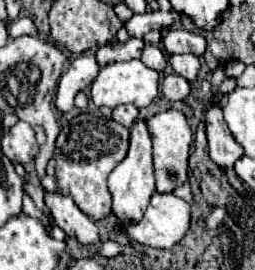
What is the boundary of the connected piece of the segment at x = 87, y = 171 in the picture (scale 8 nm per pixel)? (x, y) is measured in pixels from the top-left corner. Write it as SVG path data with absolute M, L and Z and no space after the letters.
M78 114L62 128L56 138L56 182L58 192L64 196L72 196L76 206L90 218L102 220L110 214L110 192L106 186L108 174L114 170L118 162L124 160L128 152L130 130L110 118L94 116L94 114Z

